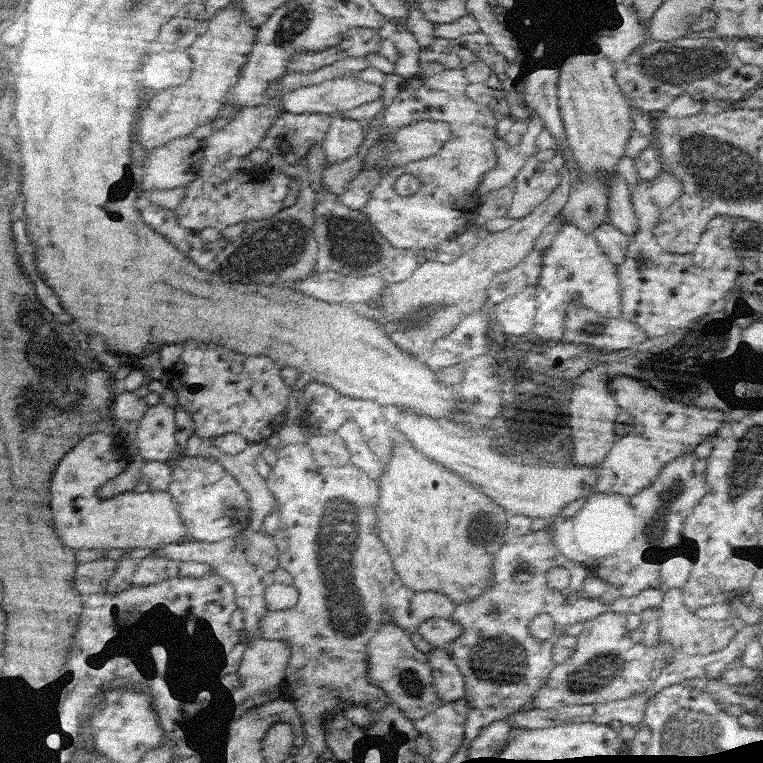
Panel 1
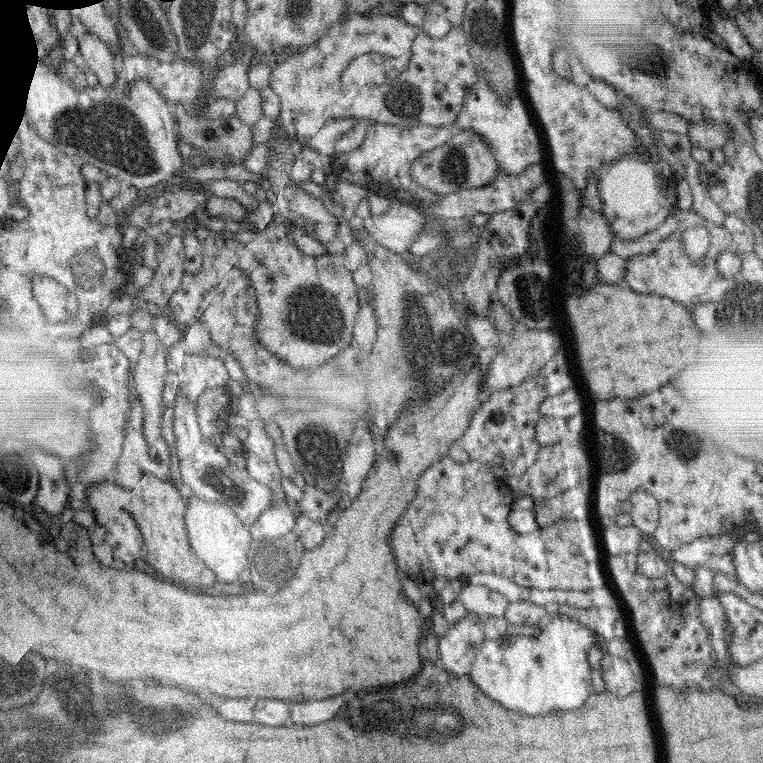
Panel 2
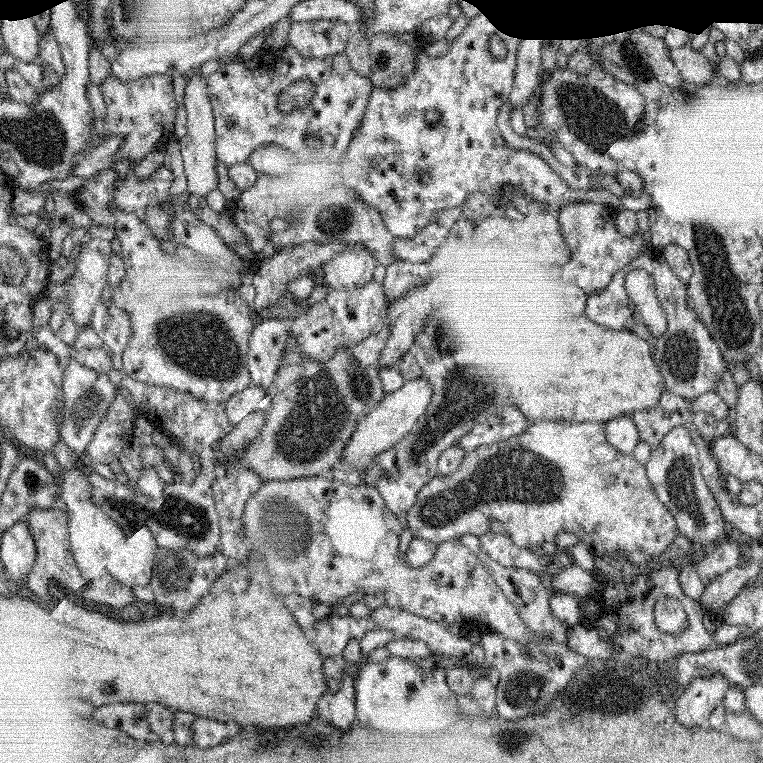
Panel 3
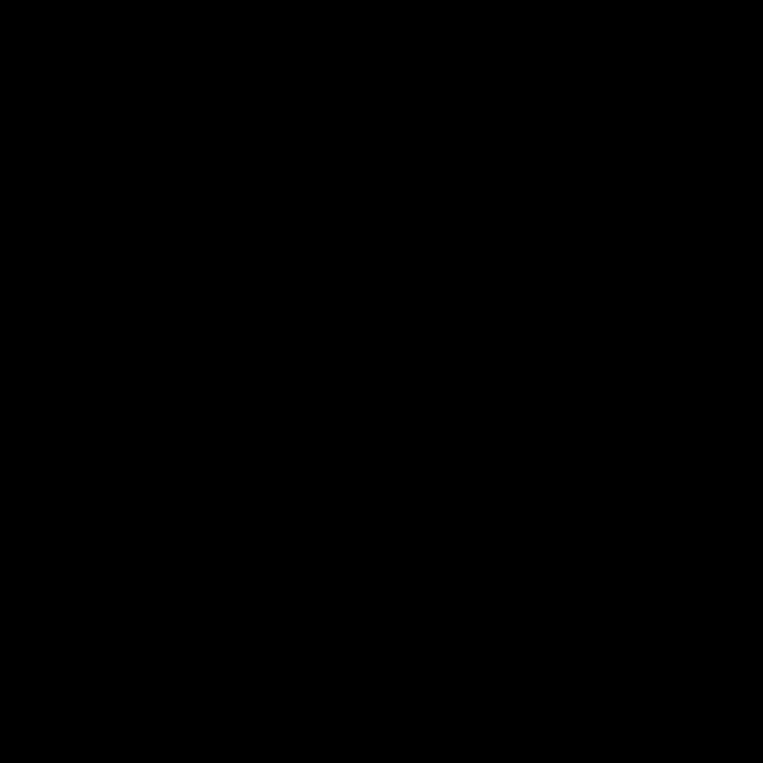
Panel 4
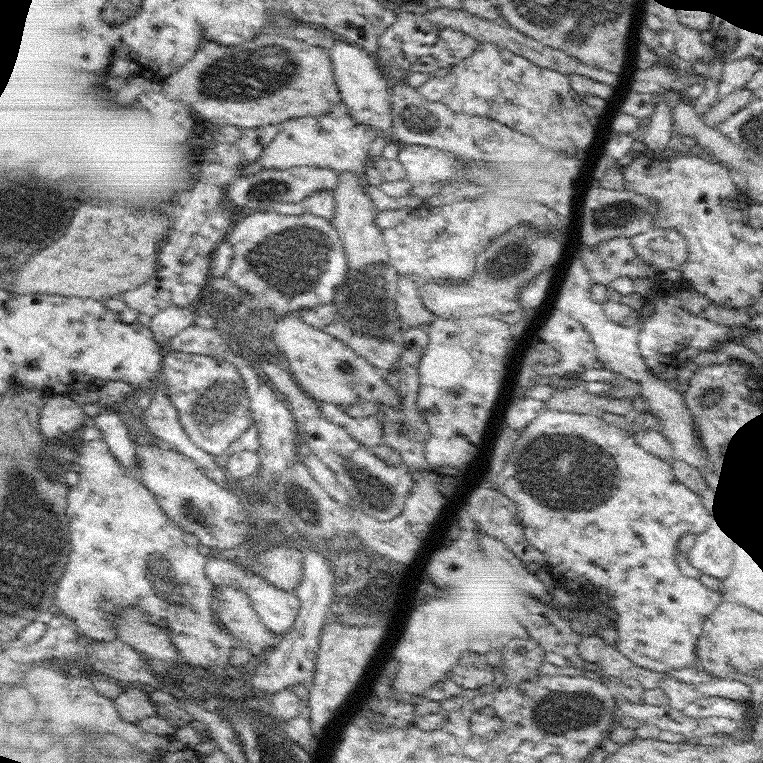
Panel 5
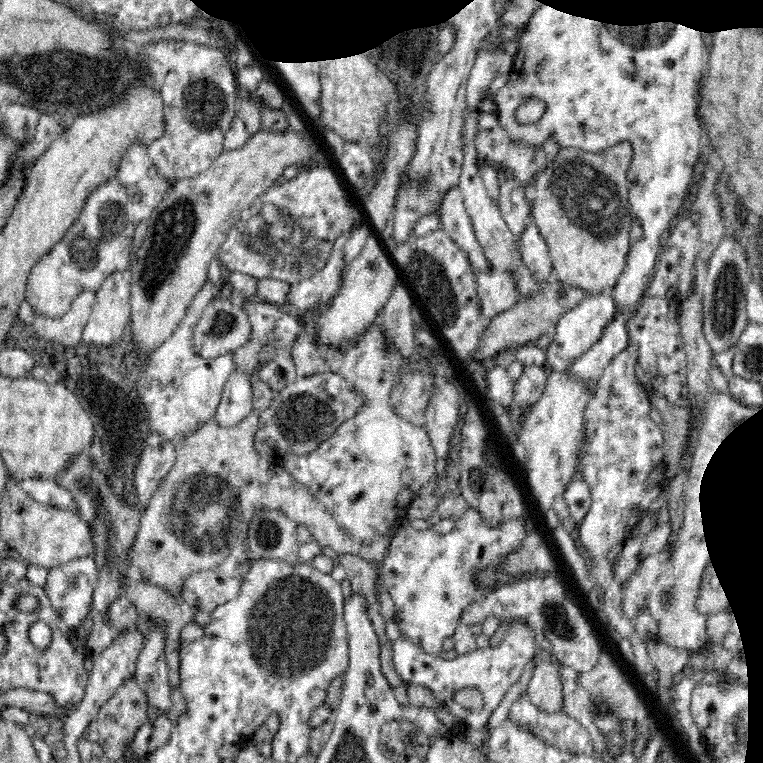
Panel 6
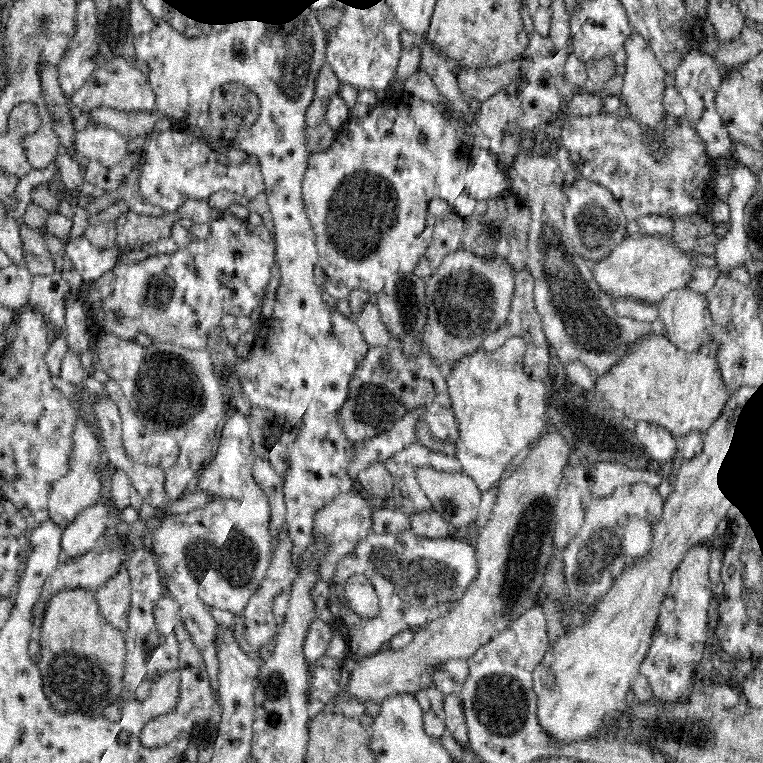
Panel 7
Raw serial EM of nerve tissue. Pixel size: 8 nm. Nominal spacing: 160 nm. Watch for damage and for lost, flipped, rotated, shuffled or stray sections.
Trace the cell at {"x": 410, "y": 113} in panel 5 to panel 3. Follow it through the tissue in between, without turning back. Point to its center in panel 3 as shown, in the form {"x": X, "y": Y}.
{"x": 87, "y": 394}

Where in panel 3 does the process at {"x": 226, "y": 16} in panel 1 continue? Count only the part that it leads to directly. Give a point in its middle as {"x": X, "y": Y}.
{"x": 56, "y": 579}

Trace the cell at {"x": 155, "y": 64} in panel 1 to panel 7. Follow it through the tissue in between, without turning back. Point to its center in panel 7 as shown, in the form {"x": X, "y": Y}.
{"x": 86, "y": 533}

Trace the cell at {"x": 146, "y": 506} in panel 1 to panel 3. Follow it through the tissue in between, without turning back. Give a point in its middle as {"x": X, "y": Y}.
{"x": 398, "y": 697}

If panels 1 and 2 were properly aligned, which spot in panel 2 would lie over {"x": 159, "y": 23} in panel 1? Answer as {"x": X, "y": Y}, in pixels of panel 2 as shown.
{"x": 64, "y": 551}

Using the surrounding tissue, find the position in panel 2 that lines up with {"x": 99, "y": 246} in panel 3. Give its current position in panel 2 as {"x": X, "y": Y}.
{"x": 177, "y": 244}

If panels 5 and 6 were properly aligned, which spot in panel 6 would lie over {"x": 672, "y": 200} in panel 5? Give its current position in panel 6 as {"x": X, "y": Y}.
{"x": 589, "y": 662}

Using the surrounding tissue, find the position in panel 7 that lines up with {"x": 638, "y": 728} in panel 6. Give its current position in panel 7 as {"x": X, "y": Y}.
{"x": 21, "y": 126}

